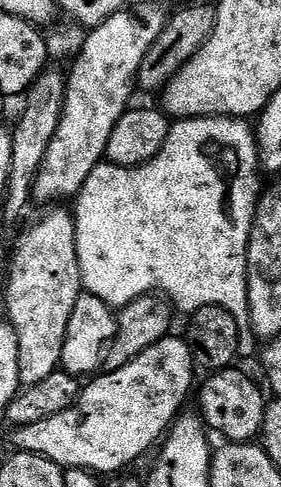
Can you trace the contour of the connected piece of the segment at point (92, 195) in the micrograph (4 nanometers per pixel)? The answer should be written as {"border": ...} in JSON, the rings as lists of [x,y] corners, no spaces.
{"border":[[[204,117],[201,119],[180,119],[172,122],[167,129],[165,145],[149,162],[140,167],[119,167],[115,163],[102,162],[89,173],[85,185],[79,190],[74,200],[75,244],[79,258],[79,272],[83,282],[83,291],[87,295],[99,298],[112,309],[122,309],[130,305],[134,299],[142,295],[162,293],[176,308],[186,313],[194,313],[203,307],[220,307],[233,313],[233,321],[237,321],[237,341],[239,342],[239,359],[251,359],[255,355],[257,336],[253,329],[253,321],[249,313],[249,289],[247,288],[247,246],[251,243],[251,228],[255,226],[255,213],[261,198],[259,187],[259,149],[257,135],[246,127],[239,117]]]}

